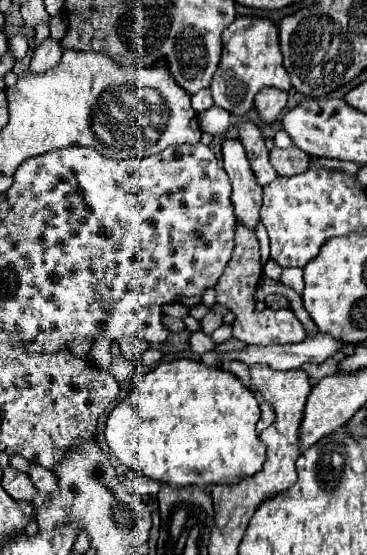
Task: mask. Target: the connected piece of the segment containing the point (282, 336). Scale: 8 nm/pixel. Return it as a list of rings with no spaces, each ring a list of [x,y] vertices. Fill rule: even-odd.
[[[238,222],[236,226],[236,246],[234,246],[234,254],[232,260],[228,262],[224,274],[220,276],[220,280],[216,282],[214,290],[216,290],[216,302],[226,306],[234,316],[234,324],[232,324],[232,336],[236,340],[242,340],[246,344],[256,344],[256,346],[268,346],[268,344],[294,344],[306,338],[306,332],[302,328],[302,324],[298,322],[298,318],[294,316],[294,312],[290,308],[280,308],[280,310],[272,310],[272,308],[264,308],[264,310],[256,310],[256,284],[262,278],[262,264],[260,264],[260,244],[256,234],[250,228],[244,228],[244,224]]]

